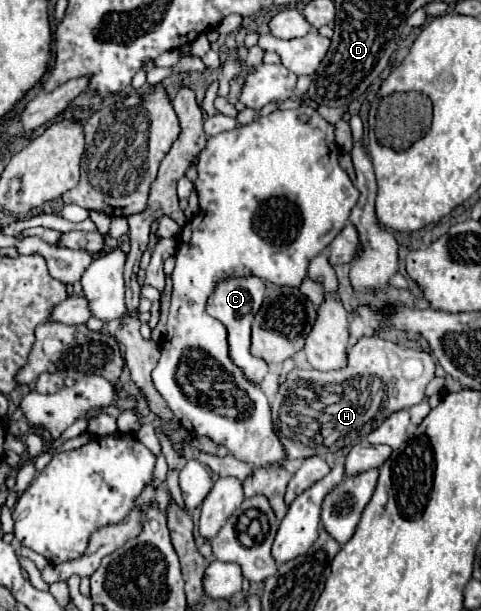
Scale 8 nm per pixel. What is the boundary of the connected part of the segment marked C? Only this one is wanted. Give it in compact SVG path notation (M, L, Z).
M229 276L223 278L221 282L217 282L213 294L207 300L207 312L221 320L227 326L227 340L229 340L229 350L233 356L233 362L245 372L245 376L249 376L249 380L261 384L261 380L267 374L267 364L261 358L255 358L249 352L249 336L251 336L251 322L259 310L259 306L263 304L265 298L265 284L261 278L257 276Z

